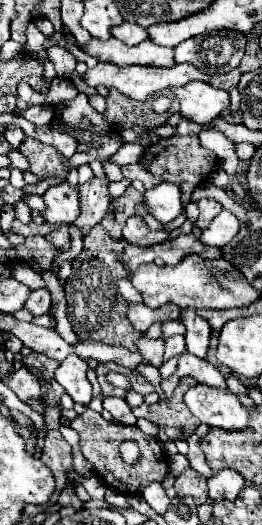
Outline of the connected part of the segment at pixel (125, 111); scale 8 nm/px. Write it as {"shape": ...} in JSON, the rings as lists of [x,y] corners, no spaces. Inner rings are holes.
{"shape":[[[115,88],[109,90],[107,110],[103,112],[107,122],[113,122],[115,126],[121,126],[121,128],[131,128],[131,126],[157,128],[157,126],[163,126],[171,114],[173,112],[155,114],[151,108],[151,100],[135,102],[125,94],[119,94]]]}

